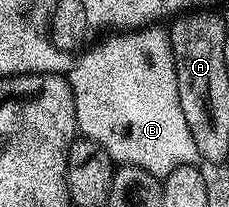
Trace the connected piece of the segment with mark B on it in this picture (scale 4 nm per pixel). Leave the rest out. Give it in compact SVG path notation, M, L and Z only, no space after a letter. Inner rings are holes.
M158 25L145 26L138 30L124 30L118 35L120 38L100 37L98 39L98 41L100 40L99 43L96 41L94 44L88 45L74 59L69 71L69 81L73 92L73 100L75 101L75 124L78 133L82 137L99 142L101 148L105 148L105 152L109 152L112 162L125 166L136 166L145 172L149 172L154 178L162 180L166 178L169 172L173 172L173 168L196 165L200 161L200 157L197 152L197 143L193 141L193 132L189 132L189 124L185 124L185 112L181 112L181 100L177 96L177 72L175 71L175 61L171 51L171 40L166 29L159 29L163 28Z

